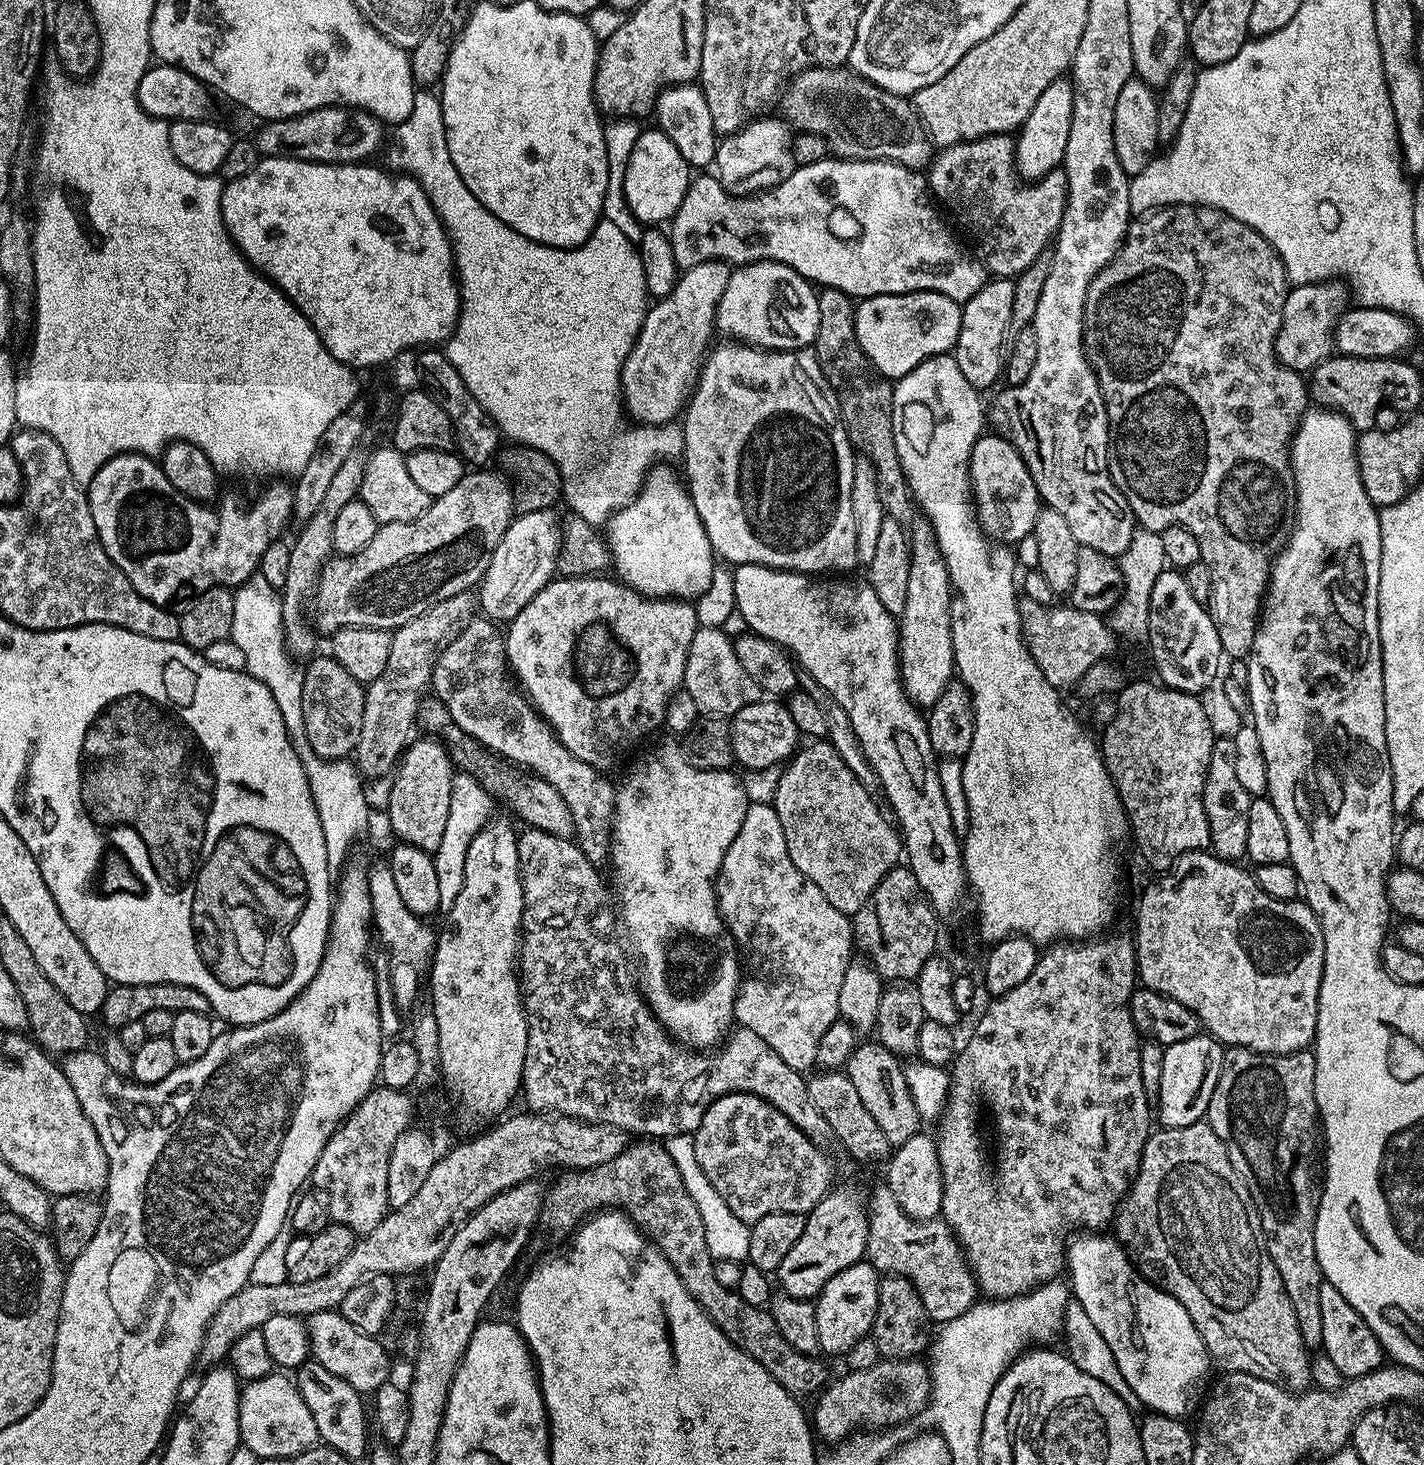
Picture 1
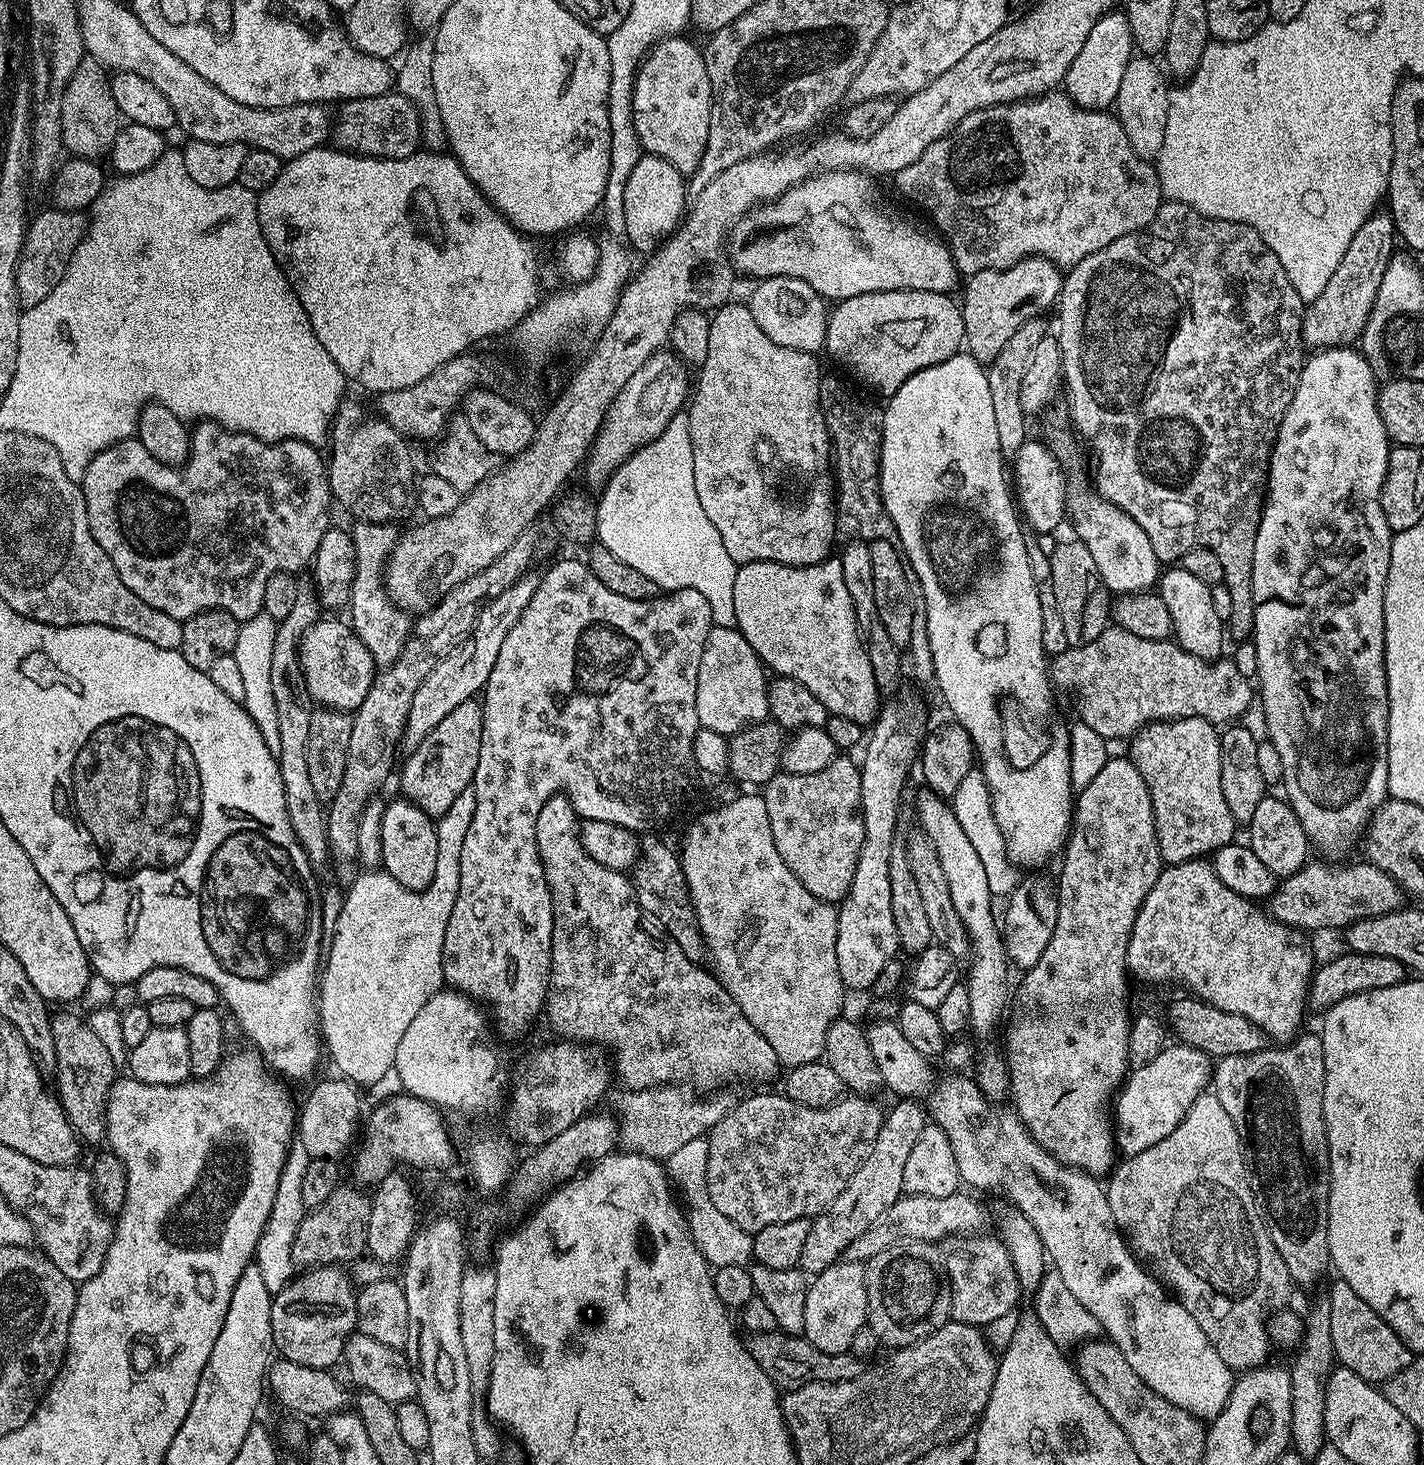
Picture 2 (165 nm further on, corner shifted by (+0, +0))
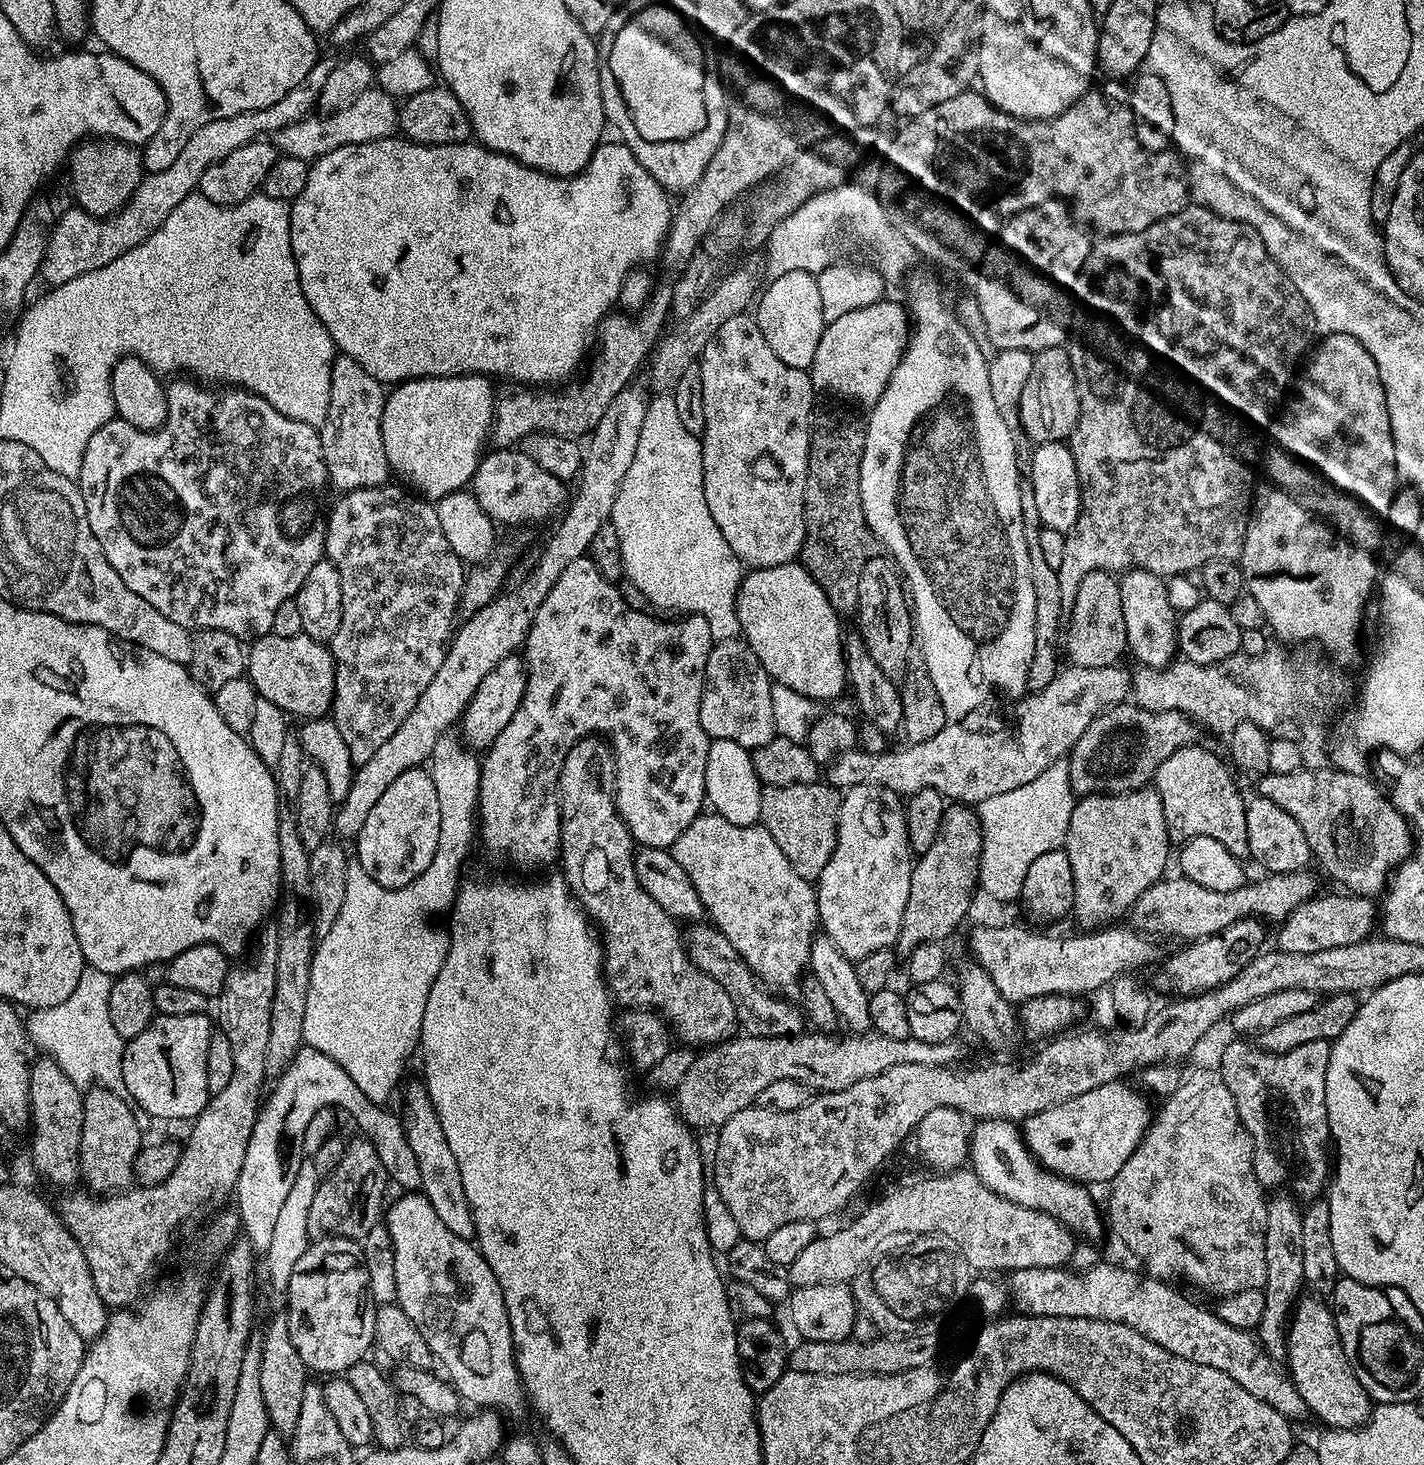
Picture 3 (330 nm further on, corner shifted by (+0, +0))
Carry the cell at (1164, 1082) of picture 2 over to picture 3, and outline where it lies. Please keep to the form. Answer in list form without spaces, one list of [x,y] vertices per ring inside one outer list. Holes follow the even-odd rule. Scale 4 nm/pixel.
[[[1117,1082],[1103,1084],[1086,1094],[1078,1094],[1078,1098],[1070,1098],[1058,1106],[1050,1106],[1050,1110],[1042,1110],[1022,1121],[1022,1135],[1028,1151],[1036,1158],[1036,1163],[1049,1172],[1057,1172],[1059,1176],[1077,1181],[1085,1186],[1092,1184],[1107,1185],[1126,1166],[1126,1158],[1134,1154],[1134,1150],[1144,1141],[1144,1135],[1152,1123],[1154,1108],[1148,1105],[1149,1097],[1139,1087]]]

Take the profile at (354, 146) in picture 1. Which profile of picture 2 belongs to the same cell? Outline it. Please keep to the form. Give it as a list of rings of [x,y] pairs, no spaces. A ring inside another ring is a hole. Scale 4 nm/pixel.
[[[398,90],[370,98],[350,100],[339,105],[340,117],[334,120],[335,147],[356,156],[376,156],[380,160],[397,160],[413,155],[420,139],[420,111]]]

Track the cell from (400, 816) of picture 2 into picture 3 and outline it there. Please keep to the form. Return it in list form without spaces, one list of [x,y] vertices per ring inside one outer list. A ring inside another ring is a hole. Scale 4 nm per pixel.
[[[424,766],[411,768],[382,793],[374,810],[370,810],[362,830],[354,837],[354,859],[378,886],[401,888],[430,866],[438,850],[439,833],[438,790],[434,790],[432,773]]]

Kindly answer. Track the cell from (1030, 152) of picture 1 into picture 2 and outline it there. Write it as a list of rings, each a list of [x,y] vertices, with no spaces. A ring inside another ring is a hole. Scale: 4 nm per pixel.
[[[1123,11],[1108,12],[1090,30],[1086,42],[1082,42],[1082,50],[1070,62],[1070,70],[1064,75],[1063,91],[1079,108],[1108,110],[1115,105],[1118,98],[1118,86],[1122,86],[1122,76],[1126,74],[1126,66],[1134,55],[1132,31],[1127,15]]]

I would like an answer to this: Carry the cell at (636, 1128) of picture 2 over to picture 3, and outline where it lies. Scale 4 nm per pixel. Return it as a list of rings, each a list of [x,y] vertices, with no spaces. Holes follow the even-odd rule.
[[[808,1030],[803,1034],[774,1038],[740,1034],[735,1038],[722,1041],[721,1044],[713,1044],[697,1055],[694,1066],[690,1066],[686,1078],[682,1078],[682,1082],[676,1087],[674,1107],[689,1128],[716,1130],[730,1118],[734,1118],[738,1110],[753,1107],[758,1094],[762,1094],[762,1090],[770,1086],[770,1082],[800,1080],[808,1085],[809,1089],[819,1090],[821,1093],[837,1092],[846,1090],[846,1086],[854,1086],[854,1082],[862,1082],[862,1078],[874,1078],[874,1074],[882,1074],[882,1070],[890,1070],[890,1066],[907,1066],[913,1062],[917,1066],[952,1066],[959,1061],[956,1059],[960,1056],[959,1039],[956,1038],[946,1042],[922,1042],[912,1036],[886,1038],[879,1034],[844,1034],[841,1040],[838,1037],[839,1035],[836,1034]]]

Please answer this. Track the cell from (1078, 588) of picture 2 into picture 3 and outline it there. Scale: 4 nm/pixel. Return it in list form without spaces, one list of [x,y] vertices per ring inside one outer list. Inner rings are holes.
[[[1091,572],[1082,578],[1074,606],[1066,616],[1066,631],[1062,636],[1063,651],[1068,651],[1069,665],[1077,668],[1119,665],[1120,655],[1128,652],[1126,622],[1122,618],[1120,581],[1110,572]]]

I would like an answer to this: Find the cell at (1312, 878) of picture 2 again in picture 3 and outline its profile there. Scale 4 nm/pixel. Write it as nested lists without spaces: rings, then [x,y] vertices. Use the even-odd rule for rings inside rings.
[[[1311,871],[1273,872],[1261,875],[1261,880],[1246,882],[1238,890],[1206,890],[1206,886],[1198,886],[1198,882],[1190,882],[1183,878],[1168,880],[1162,878],[1146,894],[1134,902],[1130,909],[1131,927],[1149,937],[1177,936],[1180,942],[1200,940],[1204,936],[1213,936],[1226,926],[1239,920],[1259,918],[1261,921],[1276,920],[1283,922],[1298,906],[1317,895],[1316,880]]]

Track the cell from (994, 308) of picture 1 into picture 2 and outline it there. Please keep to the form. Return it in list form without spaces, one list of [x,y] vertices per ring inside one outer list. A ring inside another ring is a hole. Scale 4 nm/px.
[[[1027,256],[1025,260],[1020,260],[1014,266],[1004,268],[1001,272],[986,270],[973,276],[967,277],[964,288],[964,300],[962,299],[962,311],[964,313],[964,344],[967,355],[973,356],[977,363],[987,366],[994,358],[998,358],[998,350],[1014,338],[1014,330],[1022,326],[1027,320],[1033,319],[1037,315],[1036,308],[1044,306],[1050,307],[1057,303],[1060,286],[1062,283],[1061,269],[1041,256]]]

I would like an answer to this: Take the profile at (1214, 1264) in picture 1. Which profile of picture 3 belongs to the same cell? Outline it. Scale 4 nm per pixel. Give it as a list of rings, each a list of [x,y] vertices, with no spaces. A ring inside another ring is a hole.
[[[1196,1068],[1192,1073],[1185,1075],[1175,1090],[1163,1101],[1164,1104],[1153,1115],[1152,1123],[1149,1124],[1144,1141],[1136,1147],[1134,1154],[1126,1158],[1126,1166],[1118,1170],[1118,1174],[1112,1181],[1108,1192],[1108,1212],[1106,1208],[1106,1224],[1116,1231],[1116,1236],[1144,1263],[1143,1271],[1149,1276],[1155,1276],[1158,1280],[1180,1282],[1176,1280],[1188,1279],[1196,1288],[1209,1292],[1215,1298],[1223,1298],[1240,1290],[1251,1288],[1263,1289],[1266,1282],[1266,1210],[1268,1200],[1265,1189],[1260,1187],[1258,1178],[1254,1174],[1254,1150],[1252,1139],[1242,1126],[1238,1118],[1238,1110],[1234,1106],[1234,1094],[1226,1086],[1219,1071],[1212,1068]]]

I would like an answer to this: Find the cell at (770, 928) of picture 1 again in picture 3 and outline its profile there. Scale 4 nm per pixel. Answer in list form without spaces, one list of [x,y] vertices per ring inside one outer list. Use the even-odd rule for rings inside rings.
[[[701,814],[694,818],[694,822],[690,822],[690,826],[686,826],[686,830],[682,830],[682,834],[678,834],[670,851],[690,876],[712,927],[726,934],[730,946],[738,950],[746,966],[761,984],[776,994],[795,993],[808,968],[820,915],[815,887],[803,880],[795,872],[794,866],[790,866],[790,858],[782,854],[782,849],[778,847],[778,842],[774,842],[770,830],[766,830],[759,822],[750,826],[738,826],[715,814]]]

